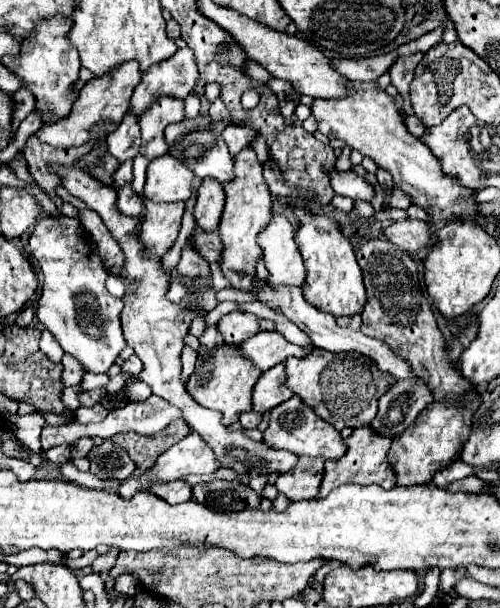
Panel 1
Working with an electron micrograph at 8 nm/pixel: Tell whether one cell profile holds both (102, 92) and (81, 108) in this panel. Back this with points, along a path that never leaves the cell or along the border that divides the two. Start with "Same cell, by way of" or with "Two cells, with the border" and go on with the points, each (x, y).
Same cell, by way of (90, 100)

